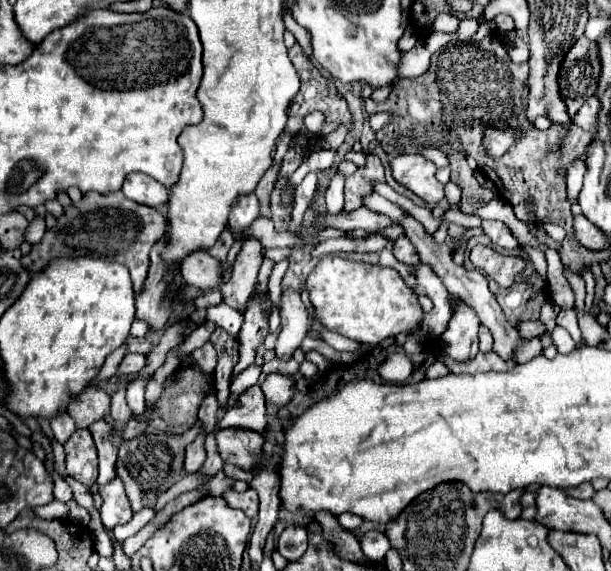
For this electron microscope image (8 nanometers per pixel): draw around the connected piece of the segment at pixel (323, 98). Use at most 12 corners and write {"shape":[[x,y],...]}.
{"shape":[[288,51],[302,87],[288,107],[284,131],[304,133],[304,117],[322,111],[322,135],[353,128],[344,97],[304,57]]}

